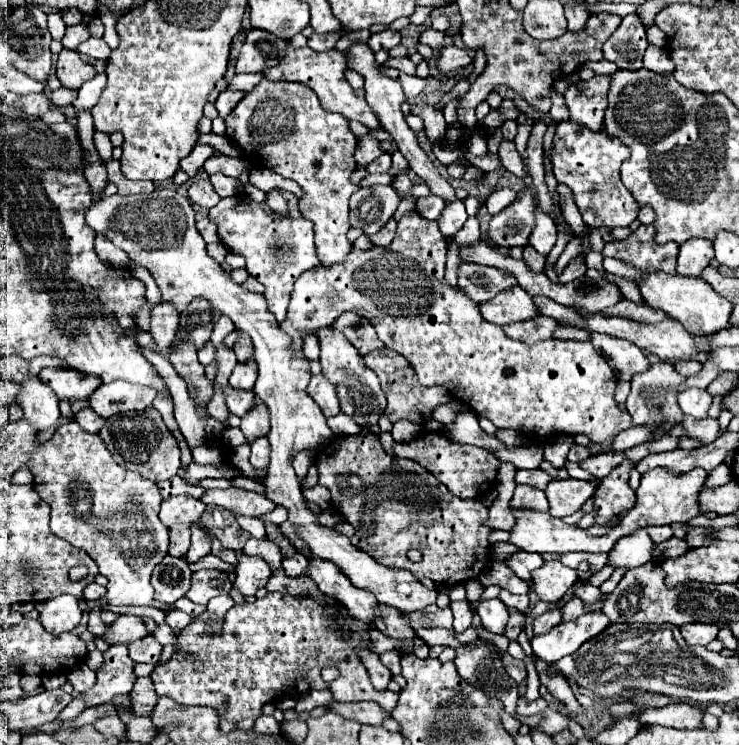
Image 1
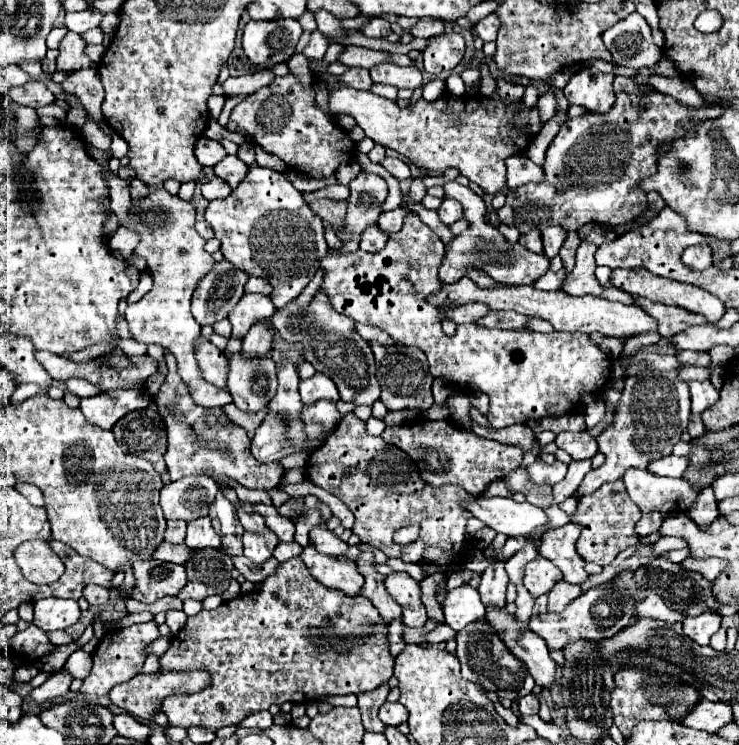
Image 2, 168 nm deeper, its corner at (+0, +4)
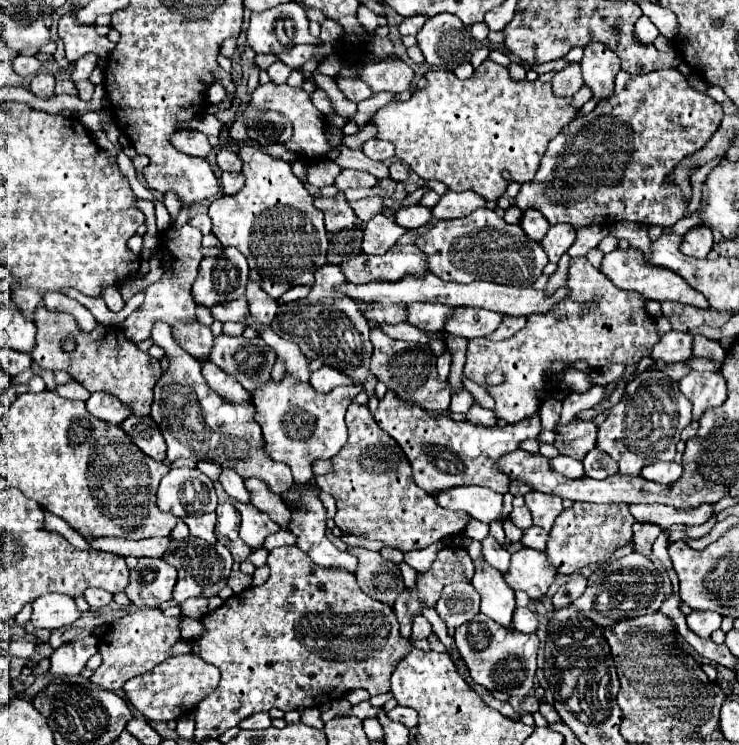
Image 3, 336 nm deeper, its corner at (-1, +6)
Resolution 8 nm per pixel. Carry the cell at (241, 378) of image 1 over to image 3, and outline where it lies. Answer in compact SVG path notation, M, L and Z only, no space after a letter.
M253 279L247 283L245 297L247 297L249 311L255 317L255 321L259 321L261 325L271 325L271 319L275 317L279 303L267 293L263 293L263 289L259 289L259 281L261 279Z

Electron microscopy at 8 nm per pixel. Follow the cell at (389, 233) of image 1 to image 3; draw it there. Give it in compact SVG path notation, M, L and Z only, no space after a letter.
M413 205L405 209L397 209L395 217L397 217L397 225L403 225L407 229L417 229L417 227L423 227L433 215L431 215L431 209L423 205Z

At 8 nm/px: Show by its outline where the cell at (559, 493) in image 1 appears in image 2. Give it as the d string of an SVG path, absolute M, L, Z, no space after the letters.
M678 369L654 371L644 377L628 377L622 399L614 413L612 425L608 425L598 437L598 449L606 455L606 463L600 469L586 473L584 481L576 489L574 497L592 495L602 483L620 479L626 469L646 469L652 459L660 459L672 453L672 447L688 427L690 419L690 393L688 383L678 377Z

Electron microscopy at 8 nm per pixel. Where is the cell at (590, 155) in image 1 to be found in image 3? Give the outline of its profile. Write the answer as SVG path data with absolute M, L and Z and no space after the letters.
M663 69L663 71L651 71L651 73L645 73L645 75L627 75L625 71L619 71L617 77L615 77L615 93L607 99L607 101L599 101L599 105L595 107L595 111L591 111L589 115L579 115L577 119L573 119L567 127L563 127L563 131L549 143L547 147L547 153L541 161L541 167L535 175L533 181L529 183L523 183L521 185L521 191L515 199L515 205L521 209L521 211L527 211L529 207L533 209L539 209L547 221L551 225L555 223L569 223L573 225L575 229L579 227L585 227L585 225L591 225L591 223L597 223L597 225L605 225L605 227L611 227L619 221L633 221L633 223L641 223L641 225L659 225L659 227L667 227L667 225L673 225L675 221L683 219L687 215L687 203L689 203L689 197L685 197L685 193L677 187L677 185L669 185L673 179L673 171L677 169L679 161L683 161L683 157L689 157L691 153L699 151L705 147L705 143L709 141L709 137L715 135L715 131L719 129L721 125L721 119L723 119L723 109L717 101L713 101L709 95L701 93L701 91L695 91L689 83L687 83L687 77L677 71L677 69Z

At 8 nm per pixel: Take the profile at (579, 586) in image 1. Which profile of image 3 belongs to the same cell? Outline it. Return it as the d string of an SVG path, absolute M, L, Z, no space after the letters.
M531 525L529 529L525 529L525 531L523 531L521 543L523 543L525 547L533 547L533 549L537 549L537 551L545 553L545 541L547 541L547 537L549 537L549 535L547 535L541 527Z

